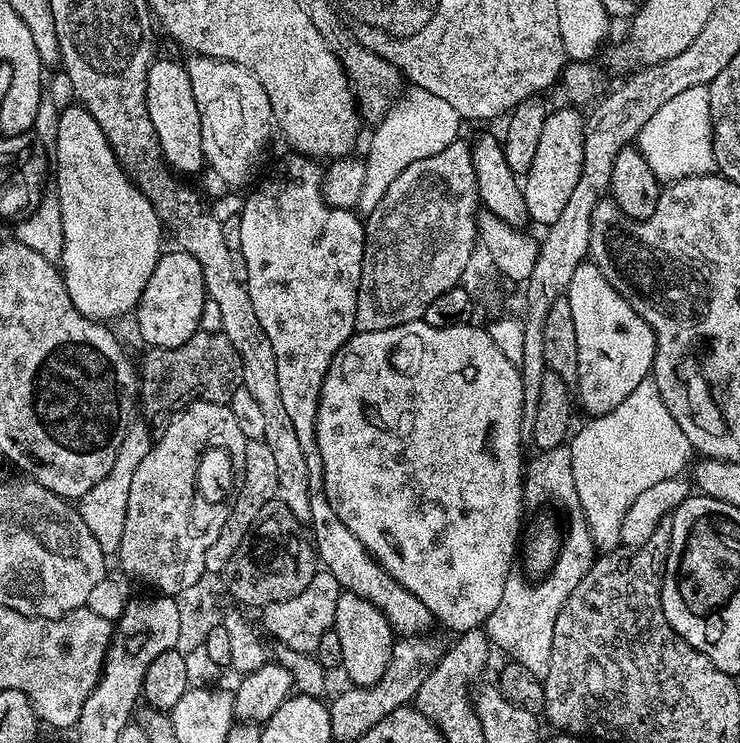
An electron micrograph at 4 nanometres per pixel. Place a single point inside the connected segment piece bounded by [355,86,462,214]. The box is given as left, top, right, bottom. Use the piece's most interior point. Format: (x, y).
(418, 125)

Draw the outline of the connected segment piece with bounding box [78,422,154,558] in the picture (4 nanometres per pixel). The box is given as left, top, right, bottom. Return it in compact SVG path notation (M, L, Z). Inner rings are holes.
M139 422L128 426L128 433L122 438L122 446L118 446L118 454L114 454L114 466L102 482L97 482L92 489L86 490L78 501L78 511L82 522L98 538L98 546L103 550L105 557L112 558L117 555L122 546L122 530L126 526L126 502L130 502L130 478L134 478L134 470L138 470L138 462L146 458L154 443L153 433L148 433L148 428Z

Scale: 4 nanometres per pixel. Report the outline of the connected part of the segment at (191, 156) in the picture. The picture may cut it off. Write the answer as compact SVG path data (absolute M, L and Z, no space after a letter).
M153 59L146 82L148 117L160 139L161 153L177 173L196 172L205 167L202 152L202 130L199 128L198 108L191 93L190 78L179 60Z

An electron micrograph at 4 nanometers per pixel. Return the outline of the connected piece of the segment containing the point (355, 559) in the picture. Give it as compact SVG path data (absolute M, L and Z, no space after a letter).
M299 154L288 155L292 156L282 157L281 160L277 162L276 169L274 169L268 177L265 178L264 176L263 179L261 179L259 183L244 196L244 205L242 206L239 215L242 224L241 252L246 260L246 269L249 275L246 287L250 294L250 302L254 302L254 314L258 314L258 322L262 322L262 330L266 334L266 338L270 338L270 346L274 350L274 366L278 366L278 390L282 394L282 406L286 409L286 415L290 418L290 423L293 424L294 430L298 434L298 442L302 445L302 454L306 454L306 466L308 467L308 474L310 476L310 495L312 495L310 498L310 518L307 520L307 525L310 527L310 539L315 547L316 555L319 563L322 565L323 571L334 574L334 578L338 578L338 582L343 591L353 592L354 594L358 594L360 598L366 598L370 602L374 602L374 606L378 606L378 610L382 610L382 614L388 620L388 624L391 626L393 633L424 634L429 631L428 627L433 627L434 624L430 610L426 610L426 606L421 600L414 598L414 594L410 594L410 590L406 590L406 586L399 584L399 582L395 580L394 577L392 577L392 575L378 563L378 561L376 561L375 556L369 554L366 550L366 546L362 546L362 542L358 542L358 538L354 538L354 533L343 524L342 518L338 518L338 514L334 514L334 506L330 506L328 499L321 494L324 491L324 471L322 470L322 454L318 454L318 442L316 441L318 402L320 401L320 391L322 390L324 375L330 366L330 362L336 357L340 347L356 332L358 286L360 285L360 279L362 278L362 254L364 253L364 220L361 219L353 209L335 208L324 201L324 195L320 189L322 186L322 178L324 177L324 168L321 167L321 165L316 165L319 163L317 163L313 157L301 156Z

